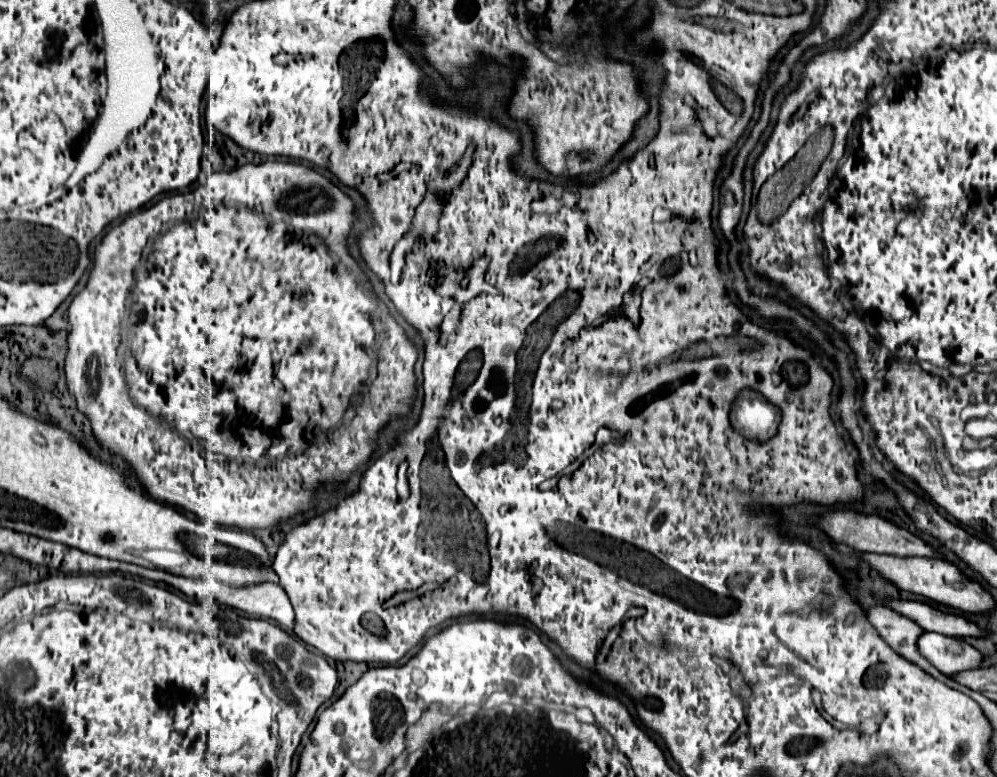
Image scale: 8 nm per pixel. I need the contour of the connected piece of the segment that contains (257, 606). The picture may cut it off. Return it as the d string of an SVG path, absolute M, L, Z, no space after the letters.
M213 584L211 596L219 604L237 608L253 618L263 618L263 620L271 618L285 630L295 628L293 606L285 596L285 590L277 588L275 584L259 584L259 588L239 588L239 590Z

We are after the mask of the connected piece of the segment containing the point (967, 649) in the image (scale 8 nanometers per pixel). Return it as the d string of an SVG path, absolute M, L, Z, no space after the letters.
M937 632L921 634L917 640L917 650L943 674L977 668L977 660L981 660L981 654L973 646L965 644L965 640L949 638Z

